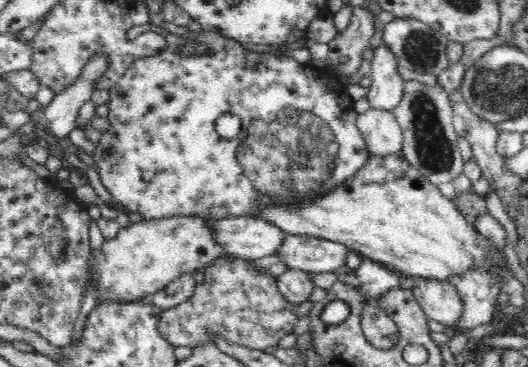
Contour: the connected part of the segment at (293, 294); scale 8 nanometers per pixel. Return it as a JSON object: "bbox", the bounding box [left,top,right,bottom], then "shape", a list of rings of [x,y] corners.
{"bbox":[279,268,315,304],"shape":[[[287,268],[279,277],[279,292],[287,299],[287,302],[302,304],[309,301],[315,286],[312,273],[299,269]]]}

